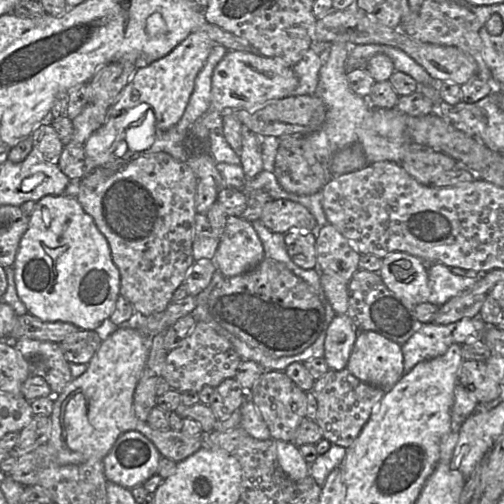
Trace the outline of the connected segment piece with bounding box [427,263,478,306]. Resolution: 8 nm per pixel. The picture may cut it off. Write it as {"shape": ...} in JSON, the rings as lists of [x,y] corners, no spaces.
{"shape":[[[428,264],[428,277],[431,293],[427,302],[441,306],[451,298],[473,286],[477,277],[460,276],[444,264]]]}

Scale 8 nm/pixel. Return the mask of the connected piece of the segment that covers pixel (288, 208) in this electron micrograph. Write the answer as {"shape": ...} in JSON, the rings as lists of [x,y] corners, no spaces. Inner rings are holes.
{"shape":[[[289,199],[271,200],[262,211],[260,221],[272,232],[312,230],[317,221],[307,208]]]}

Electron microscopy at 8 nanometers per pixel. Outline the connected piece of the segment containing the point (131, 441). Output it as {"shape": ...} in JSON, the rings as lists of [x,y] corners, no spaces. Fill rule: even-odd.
{"shape":[[[127,431],[115,442],[103,459],[109,482],[133,489],[158,474],[161,454],[155,445],[138,431]]]}

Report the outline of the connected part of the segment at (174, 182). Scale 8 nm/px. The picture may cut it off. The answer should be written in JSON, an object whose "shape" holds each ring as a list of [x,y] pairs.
{"shape":[[[158,152],[136,155],[97,186],[80,183],[76,199],[84,211],[92,216],[109,243],[112,259],[120,271],[120,295],[128,299],[135,310],[144,316],[162,312],[167,308],[175,290],[184,282],[195,263],[192,246],[198,181],[186,163],[176,160],[168,153]]]}

